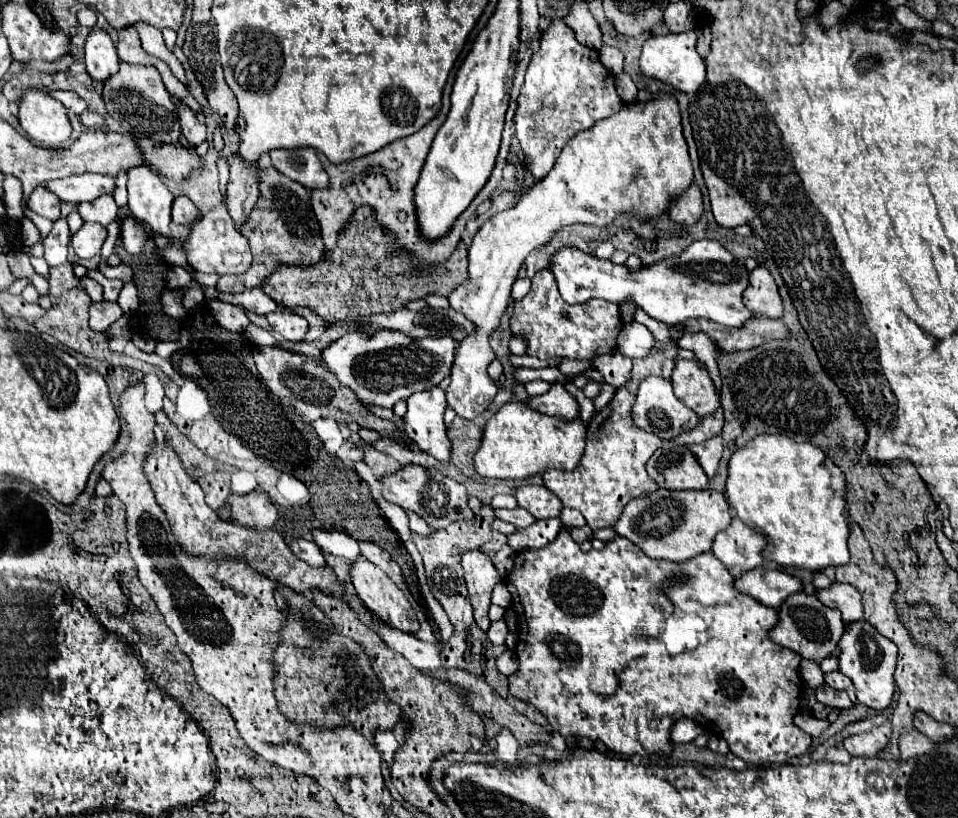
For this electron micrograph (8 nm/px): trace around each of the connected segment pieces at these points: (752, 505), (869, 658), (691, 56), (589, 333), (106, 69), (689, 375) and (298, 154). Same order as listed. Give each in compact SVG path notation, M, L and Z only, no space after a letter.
M781 434L755 436L731 456L725 496L745 524L769 536L765 560L813 572L849 562L845 482L839 494L831 484L825 454L813 444L799 444Z
M865 620L847 624L839 640L837 660L839 660L839 672L849 676L853 686L857 688L857 700L861 704L875 708L875 710L883 710L891 704L891 698L895 692L893 672L895 672L895 660L897 660L897 646L885 636L881 636L877 628L873 628Z
M695 30L683 34L667 34L667 36L651 36L643 44L641 54L641 72L647 78L659 80L667 86L673 86L681 92L695 92L705 82L705 62L697 54L697 34Z
M541 270L533 276L533 284L529 294L515 302L511 330L513 334L525 336L529 342L529 356L537 356L539 360L577 359L593 362L602 354L615 350L617 336L623 328L619 306L609 300L589 300L589 304L581 304L577 308L567 306L561 300L557 290L557 282L547 278L547 270Z
M93 28L85 40L85 66L91 78L103 82L119 68L119 56L111 36L103 28Z
M675 360L671 384L675 396L695 414L699 414L699 418L719 408L719 396L715 392L715 386L699 360Z
M299 148L299 150L273 150L271 154L273 166L291 178L293 182L299 182L307 190L327 188L329 176L323 170L317 154L313 148Z

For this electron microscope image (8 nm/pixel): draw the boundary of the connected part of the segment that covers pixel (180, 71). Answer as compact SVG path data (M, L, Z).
M135 22L133 28L135 28L135 30L139 32L139 36L141 36L143 50L145 50L147 54L151 54L151 56L161 58L161 60L170 67L178 80L186 84L187 78L185 76L185 70L177 58L167 50L161 30L159 30L159 28L151 28L151 24L145 24L145 22Z

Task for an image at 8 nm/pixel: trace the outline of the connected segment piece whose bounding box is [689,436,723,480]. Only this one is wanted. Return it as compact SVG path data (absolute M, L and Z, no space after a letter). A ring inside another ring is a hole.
M713 436L711 440L701 442L701 444L689 444L689 448L691 448L691 452L695 452L695 456L697 456L699 464L703 466L705 474L709 476L709 480L713 480L713 476L719 470L719 460L721 460L721 454L723 454L721 436Z

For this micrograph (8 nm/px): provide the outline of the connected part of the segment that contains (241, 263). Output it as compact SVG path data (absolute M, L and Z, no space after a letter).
M219 160L219 190L223 196L223 202L215 208L211 208L201 220L197 220L189 232L189 242L183 246L187 254L187 262L191 268L205 272L205 274L243 274L249 264L251 264L251 248L249 240L235 228L227 204L225 204L225 194L227 194L227 180L229 180L229 166L225 160Z

